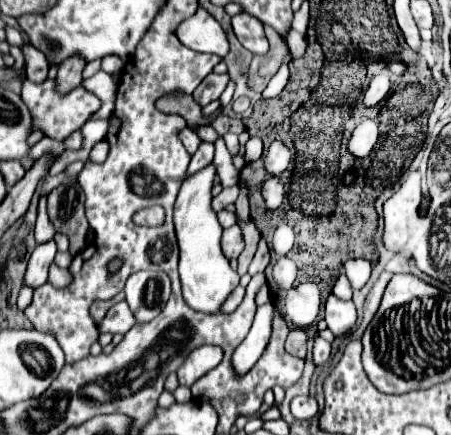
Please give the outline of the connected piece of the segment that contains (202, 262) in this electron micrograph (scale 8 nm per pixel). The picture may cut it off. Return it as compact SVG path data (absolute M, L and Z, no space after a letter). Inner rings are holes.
M209 164L207 168L203 168L203 172L197 172L189 180L185 180L173 210L173 222L179 240L179 274L183 284L183 298L193 310L207 314L219 312L225 298L239 284L239 274L231 270L229 260L223 256L219 246L223 228L217 222L217 214L211 208L213 178L215 178L215 166Z

